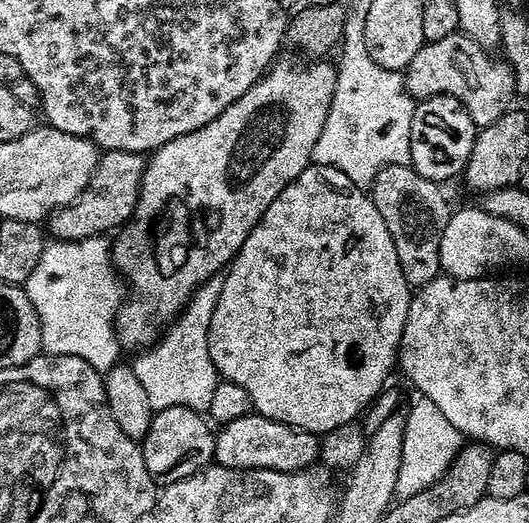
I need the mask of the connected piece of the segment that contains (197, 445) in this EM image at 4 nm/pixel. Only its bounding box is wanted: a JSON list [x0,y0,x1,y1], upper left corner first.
[141,406,215,487]

